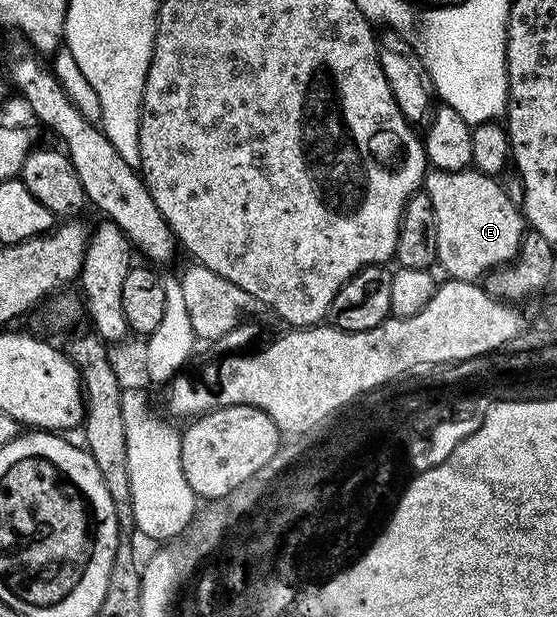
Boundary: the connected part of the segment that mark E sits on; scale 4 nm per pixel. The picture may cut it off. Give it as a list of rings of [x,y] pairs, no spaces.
[[[468,168],[466,170],[458,170],[457,172],[445,172],[444,170],[432,169],[425,178],[425,193],[429,196],[429,200],[433,200],[433,216],[437,216],[437,260],[441,264],[445,264],[449,276],[456,282],[475,282],[482,279],[488,272],[496,267],[506,266],[514,261],[518,256],[518,252],[524,249],[523,243],[523,226],[525,230],[525,219],[520,203],[510,199],[504,190],[504,183],[498,177],[490,174],[483,174],[476,168]]]

